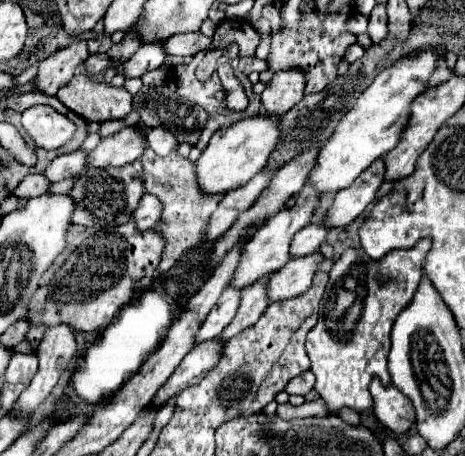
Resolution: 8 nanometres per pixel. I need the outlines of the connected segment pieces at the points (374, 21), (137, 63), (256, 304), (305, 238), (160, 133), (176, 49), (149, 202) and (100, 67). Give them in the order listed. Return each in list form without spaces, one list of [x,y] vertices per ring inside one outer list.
[[[383,4],[375,6],[375,10],[371,12],[367,34],[373,40],[373,44],[379,44],[379,42],[383,42],[387,38],[387,14],[385,14]]]
[[[143,44],[139,50],[123,64],[125,78],[141,78],[149,70],[157,70],[163,64],[163,44]]]
[[[269,276],[243,290],[241,302],[239,302],[239,310],[237,310],[235,318],[233,318],[231,324],[223,330],[223,334],[219,336],[221,342],[227,342],[229,338],[233,338],[235,334],[239,334],[241,330],[253,326],[253,324],[259,320],[259,316],[265,312],[265,308],[267,308],[267,304],[269,304],[269,302],[267,302],[267,292],[265,292],[267,282],[269,282]]]
[[[309,224],[295,234],[295,238],[291,240],[289,254],[295,258],[305,256],[305,254],[313,254],[319,248],[319,244],[325,240],[325,236],[327,236],[327,230],[323,230],[321,224],[315,224],[315,226]]]
[[[155,126],[155,128],[151,128],[151,130],[147,132],[147,144],[153,148],[155,154],[167,156],[169,152],[175,150],[177,140],[175,140],[175,136],[173,136],[169,130],[165,130],[163,126]]]
[[[189,32],[189,34],[179,34],[165,40],[165,50],[167,54],[173,54],[173,56],[193,56],[199,50],[209,48],[209,44],[211,40],[205,38],[201,32]]]
[[[143,194],[139,206],[133,210],[131,216],[137,230],[151,230],[151,226],[159,220],[159,214],[161,214],[161,202],[151,194]]]
[[[91,54],[83,64],[85,64],[85,68],[87,68],[87,74],[89,74],[89,76],[99,74],[99,72],[103,72],[103,70],[107,70],[107,68],[111,66],[111,62],[109,62],[107,54]]]

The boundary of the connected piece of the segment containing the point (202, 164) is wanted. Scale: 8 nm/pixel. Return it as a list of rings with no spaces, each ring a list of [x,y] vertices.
[[[253,116],[245,118],[229,128],[221,128],[213,134],[209,146],[195,162],[195,180],[205,194],[227,194],[249,182],[259,170],[265,168],[269,154],[275,150],[279,140],[279,118],[275,116]]]

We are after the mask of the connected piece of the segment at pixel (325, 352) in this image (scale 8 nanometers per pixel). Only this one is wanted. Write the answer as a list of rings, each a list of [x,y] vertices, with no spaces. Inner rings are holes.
[[[423,238],[413,248],[393,250],[381,260],[367,258],[361,248],[349,248],[333,264],[327,290],[321,298],[319,320],[307,334],[311,372],[317,378],[313,388],[319,392],[331,414],[337,414],[341,408],[351,408],[355,412],[371,410],[371,380],[379,378],[383,386],[391,384],[391,376],[387,372],[391,328],[399,312],[411,304],[423,276],[423,262],[429,248],[429,238]],[[381,270],[387,270],[387,282],[377,280]]]

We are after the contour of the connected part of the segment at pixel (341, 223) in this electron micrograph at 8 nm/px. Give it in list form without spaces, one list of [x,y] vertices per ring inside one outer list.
[[[379,158],[367,170],[363,170],[363,174],[359,174],[359,178],[349,188],[341,190],[335,196],[335,202],[325,212],[323,226],[327,230],[347,228],[357,216],[361,216],[365,208],[375,202],[375,194],[383,182],[383,174],[385,174],[385,164]]]

